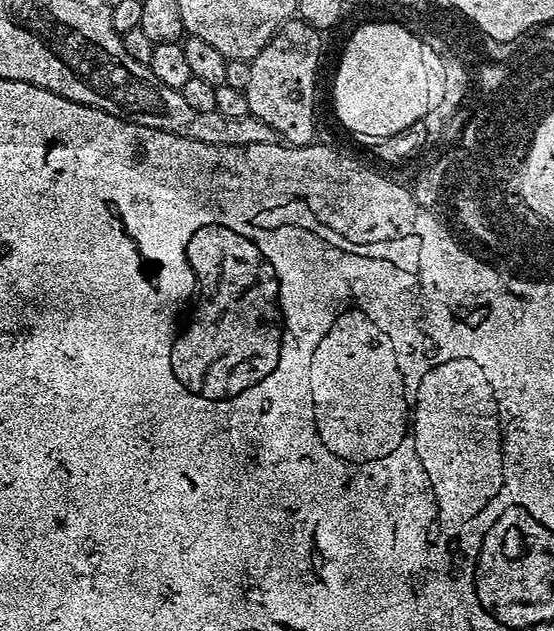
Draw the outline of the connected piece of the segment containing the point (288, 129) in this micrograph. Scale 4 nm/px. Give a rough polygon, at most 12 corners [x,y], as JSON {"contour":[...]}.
{"contour":[[289,19],[250,62],[248,112],[316,133],[321,34]]}

